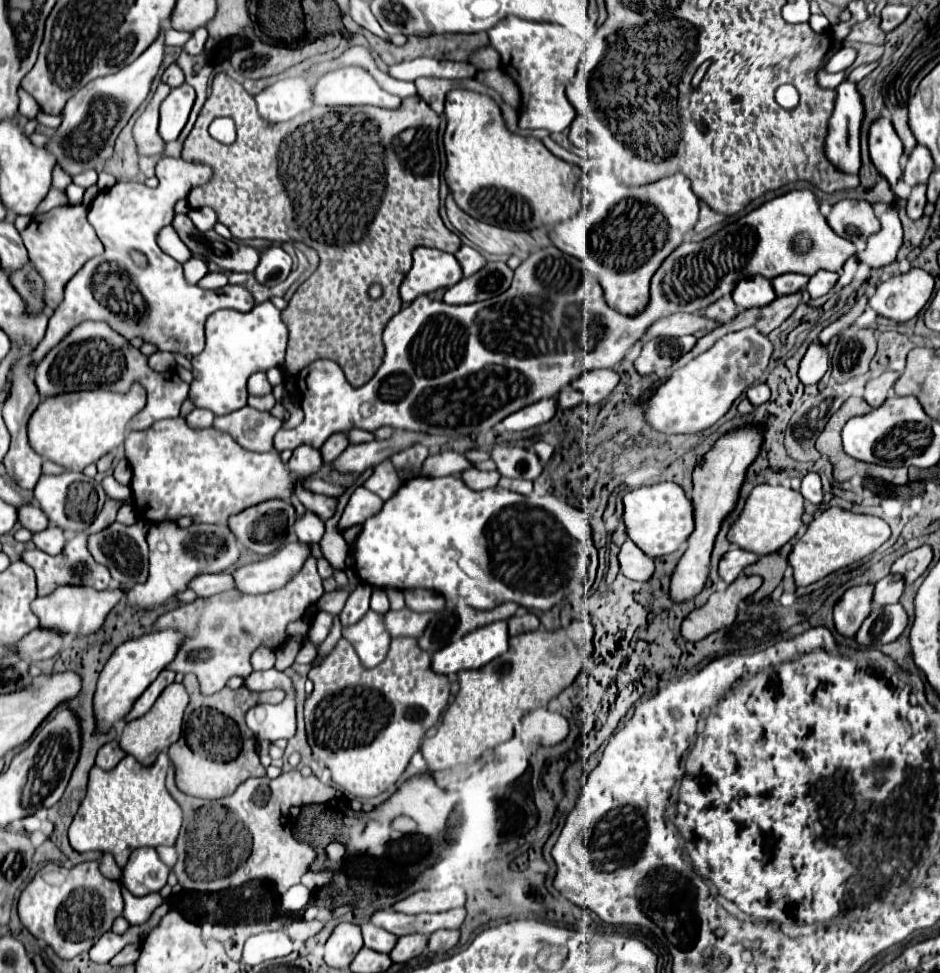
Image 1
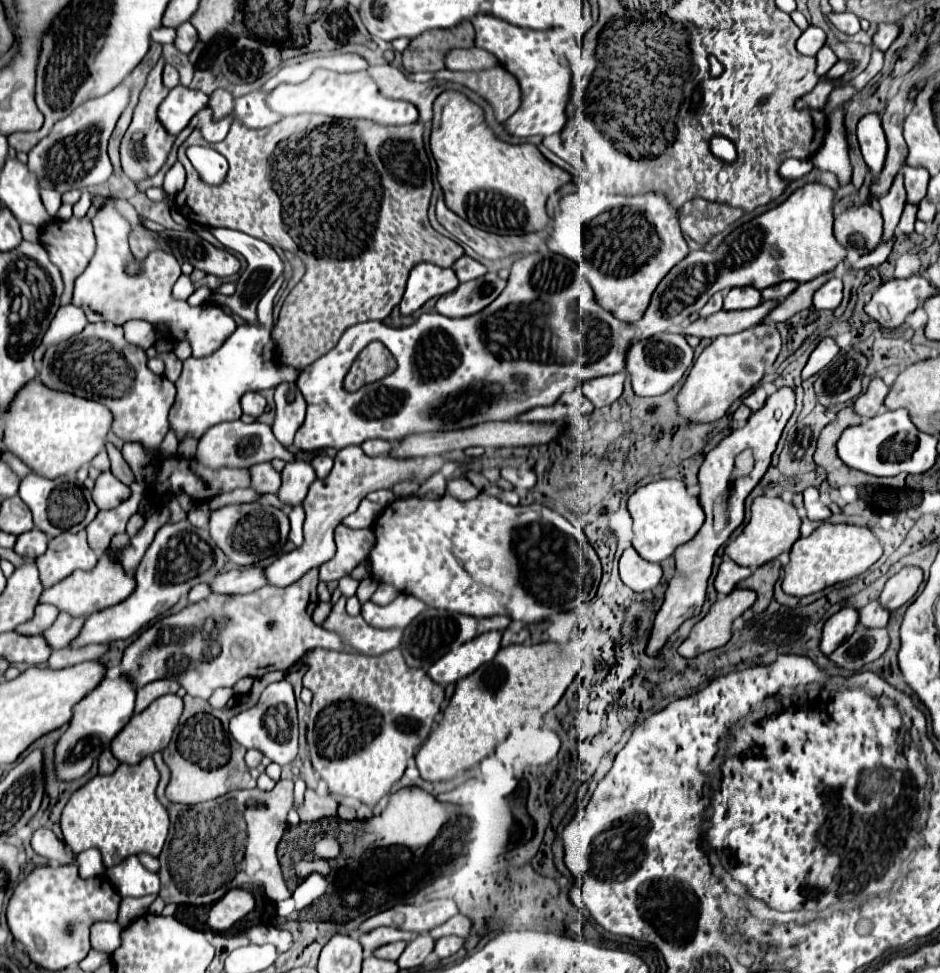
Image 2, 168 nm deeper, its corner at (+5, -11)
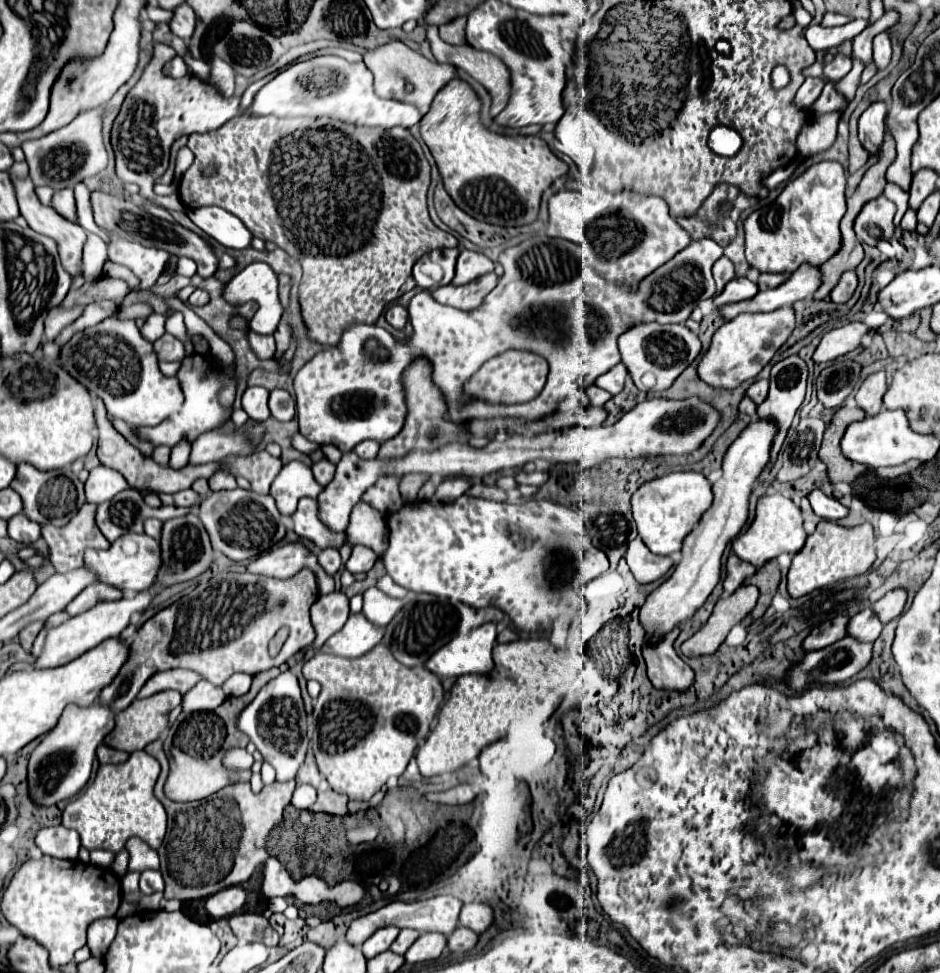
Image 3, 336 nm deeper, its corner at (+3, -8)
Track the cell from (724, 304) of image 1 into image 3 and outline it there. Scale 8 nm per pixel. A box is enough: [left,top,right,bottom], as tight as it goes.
[712,256,736,292]

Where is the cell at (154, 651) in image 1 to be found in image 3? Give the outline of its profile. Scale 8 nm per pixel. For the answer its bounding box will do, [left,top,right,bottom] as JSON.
[28,702,114,806]

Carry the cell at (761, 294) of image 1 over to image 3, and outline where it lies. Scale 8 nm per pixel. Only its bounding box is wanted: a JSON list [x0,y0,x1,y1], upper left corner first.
[712,278,758,308]

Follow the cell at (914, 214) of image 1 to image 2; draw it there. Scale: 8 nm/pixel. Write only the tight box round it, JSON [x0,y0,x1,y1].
[898,203,918,233]

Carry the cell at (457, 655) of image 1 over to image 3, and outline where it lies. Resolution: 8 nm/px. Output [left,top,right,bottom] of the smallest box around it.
[426,622,496,676]

